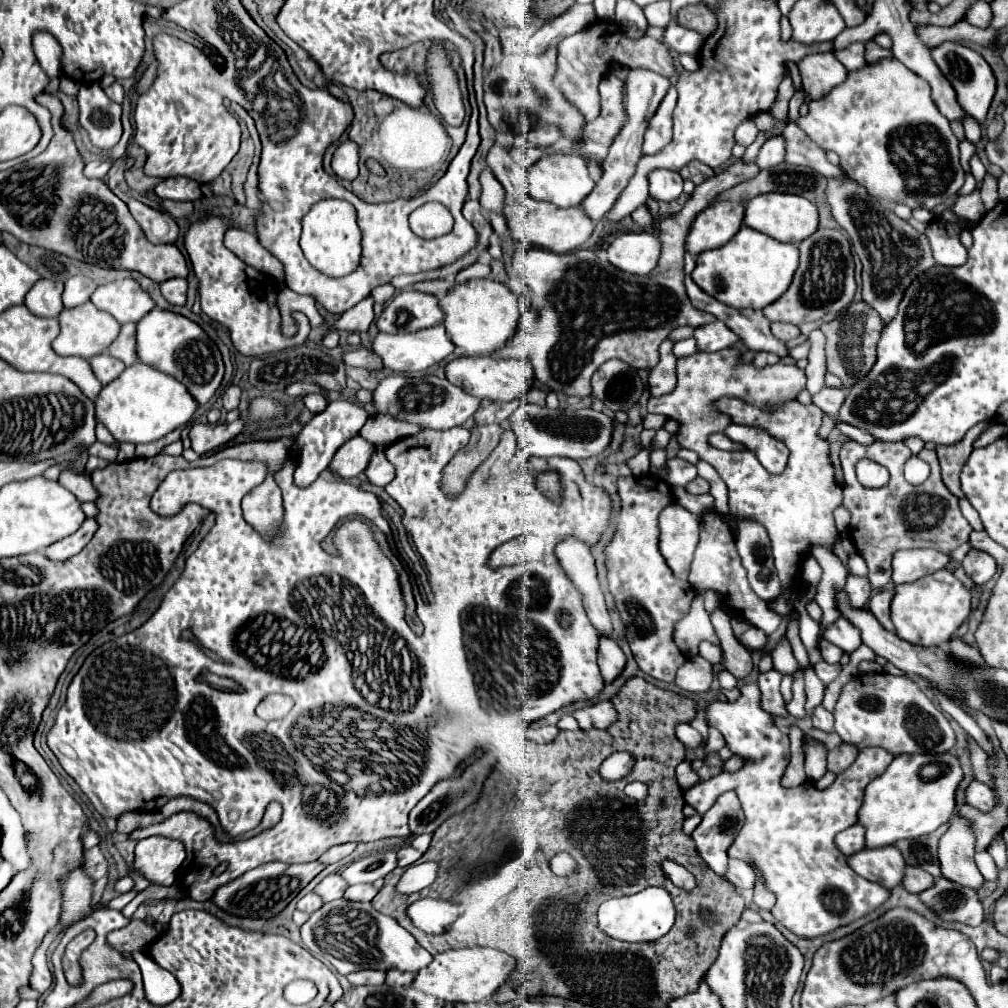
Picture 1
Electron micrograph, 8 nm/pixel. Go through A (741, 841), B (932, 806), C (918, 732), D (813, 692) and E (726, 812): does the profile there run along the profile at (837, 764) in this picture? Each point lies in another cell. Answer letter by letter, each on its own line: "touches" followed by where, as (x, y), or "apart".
A: touches (849, 765)
B: apart
C: touches (851, 745)
D: apart
E: apart

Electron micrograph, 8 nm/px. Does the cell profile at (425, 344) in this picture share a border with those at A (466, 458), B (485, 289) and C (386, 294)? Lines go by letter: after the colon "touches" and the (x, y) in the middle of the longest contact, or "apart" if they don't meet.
A: apart
B: touches (450, 338)
C: apart

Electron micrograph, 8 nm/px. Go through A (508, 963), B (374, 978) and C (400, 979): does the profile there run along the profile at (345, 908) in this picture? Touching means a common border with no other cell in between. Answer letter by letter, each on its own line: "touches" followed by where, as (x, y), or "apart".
A: touches (425, 965)
B: touches (366, 969)
C: touches (400, 970)

